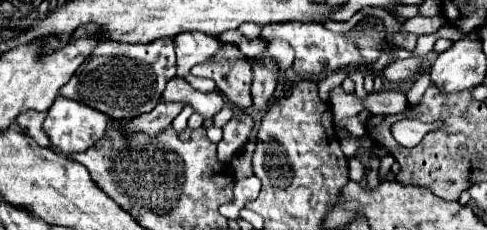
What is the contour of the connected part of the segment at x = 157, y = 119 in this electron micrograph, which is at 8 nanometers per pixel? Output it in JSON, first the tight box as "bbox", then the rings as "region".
{"bbox":[122,103,182,135],"region":[[[160,103],[156,105],[150,113],[142,113],[140,117],[134,117],[130,121],[124,121],[124,129],[122,133],[148,133],[148,135],[156,135],[162,133],[164,129],[170,127],[170,123],[174,121],[174,117],[182,111],[182,103]]]}

